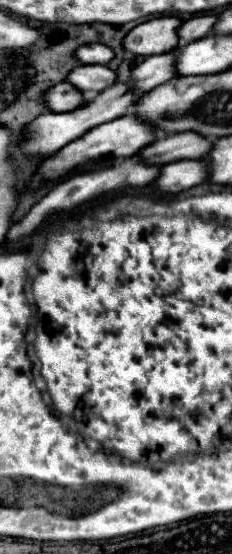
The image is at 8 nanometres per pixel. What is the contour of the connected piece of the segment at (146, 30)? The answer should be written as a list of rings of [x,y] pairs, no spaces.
[[[160,16],[136,26],[124,40],[128,52],[150,56],[174,50],[178,46],[178,28],[182,20],[178,16]]]

